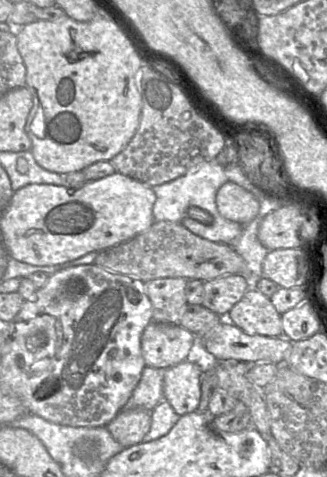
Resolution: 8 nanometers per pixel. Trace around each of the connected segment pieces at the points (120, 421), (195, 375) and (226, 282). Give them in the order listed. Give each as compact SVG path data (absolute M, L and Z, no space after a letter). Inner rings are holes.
M145 409L121 410L107 424L113 438L124 448L143 442L151 427L151 411Z
M187 360L167 368L164 376L164 398L175 412L183 416L195 412L201 399L203 371Z
M242 274L205 281L202 305L226 319L226 315L250 287L251 284Z

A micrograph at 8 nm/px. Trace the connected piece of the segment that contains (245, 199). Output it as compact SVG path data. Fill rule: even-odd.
M230 181L219 188L216 205L222 217L241 225L251 222L260 210L260 203L254 194Z

